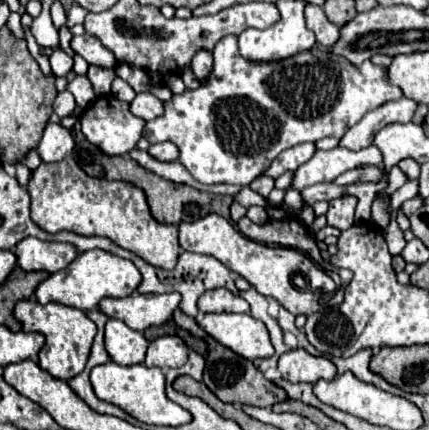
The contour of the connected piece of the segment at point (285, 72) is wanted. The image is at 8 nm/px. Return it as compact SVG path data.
M236 36L220 40L214 48L214 70L208 82L198 90L186 90L182 96L174 94L172 100L164 104L164 116L146 122L142 130L142 136L146 136L150 144L164 140L174 142L180 148L180 164L202 184L226 182L248 186L282 150L302 142L316 142L324 136L342 138L366 112L402 98L400 88L386 82L386 68L370 60L354 66L342 56L312 48L280 62L252 64L240 56L236 40Z

